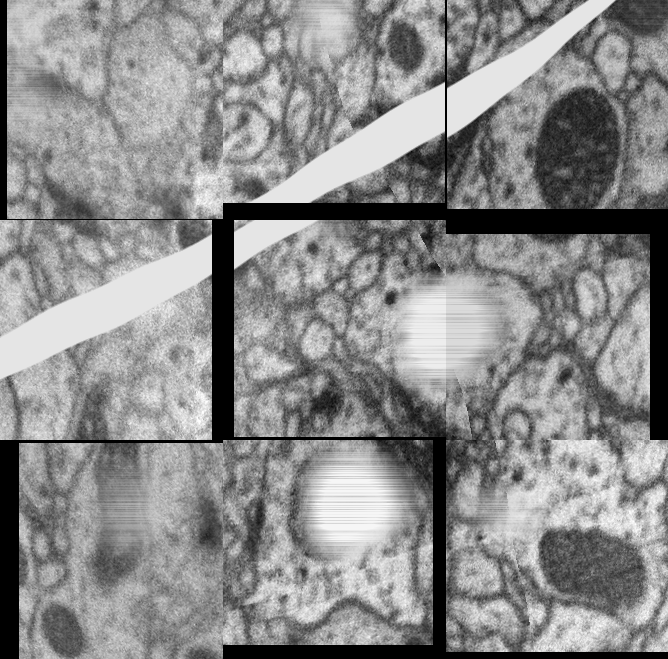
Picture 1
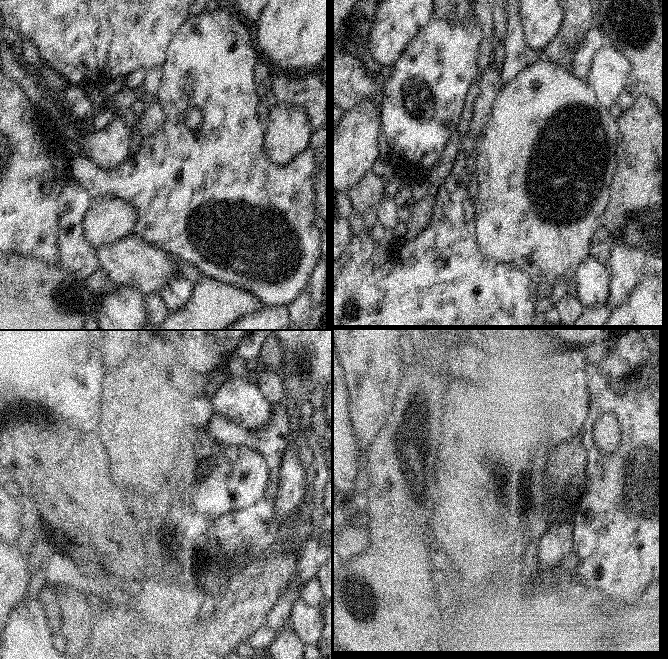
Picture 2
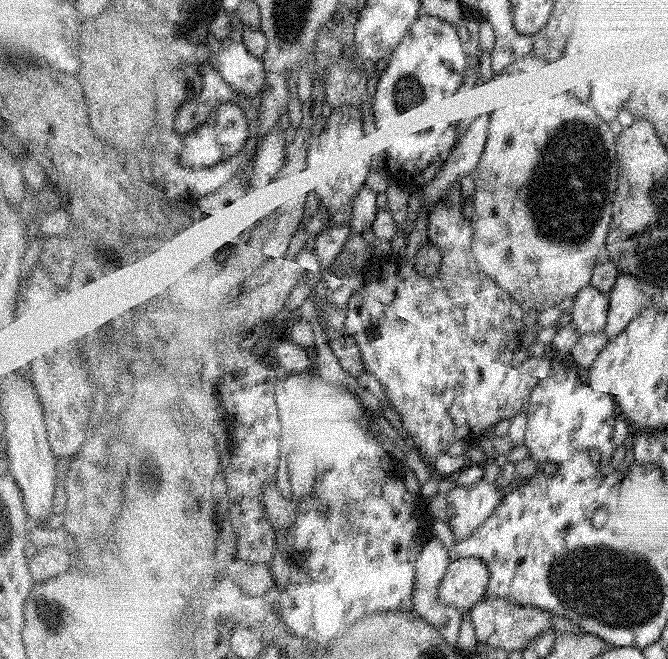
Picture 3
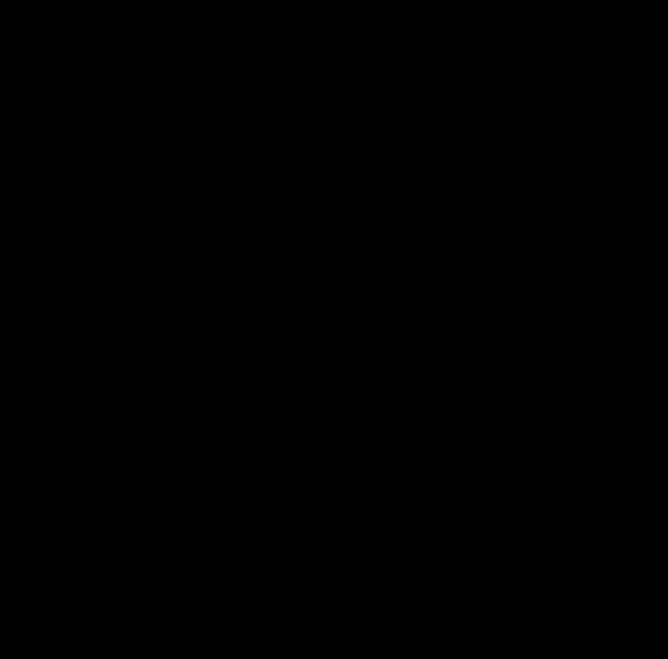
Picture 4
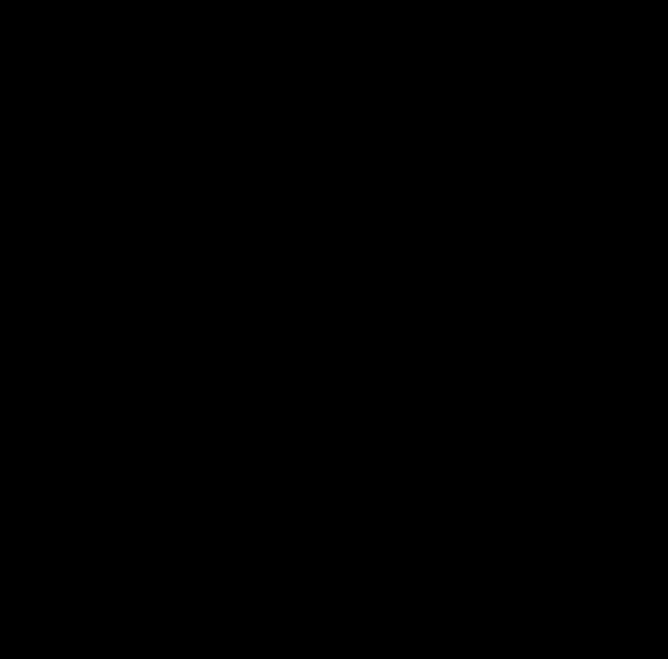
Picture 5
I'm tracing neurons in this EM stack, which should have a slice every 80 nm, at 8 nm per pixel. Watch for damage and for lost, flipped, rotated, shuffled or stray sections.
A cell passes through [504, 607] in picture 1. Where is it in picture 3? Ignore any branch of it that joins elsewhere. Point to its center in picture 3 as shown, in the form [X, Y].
[499, 624]

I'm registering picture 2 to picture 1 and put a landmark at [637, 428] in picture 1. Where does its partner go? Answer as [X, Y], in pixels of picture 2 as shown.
[302, 76]

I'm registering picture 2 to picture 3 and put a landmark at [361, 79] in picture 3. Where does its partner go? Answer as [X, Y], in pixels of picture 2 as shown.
[373, 89]

